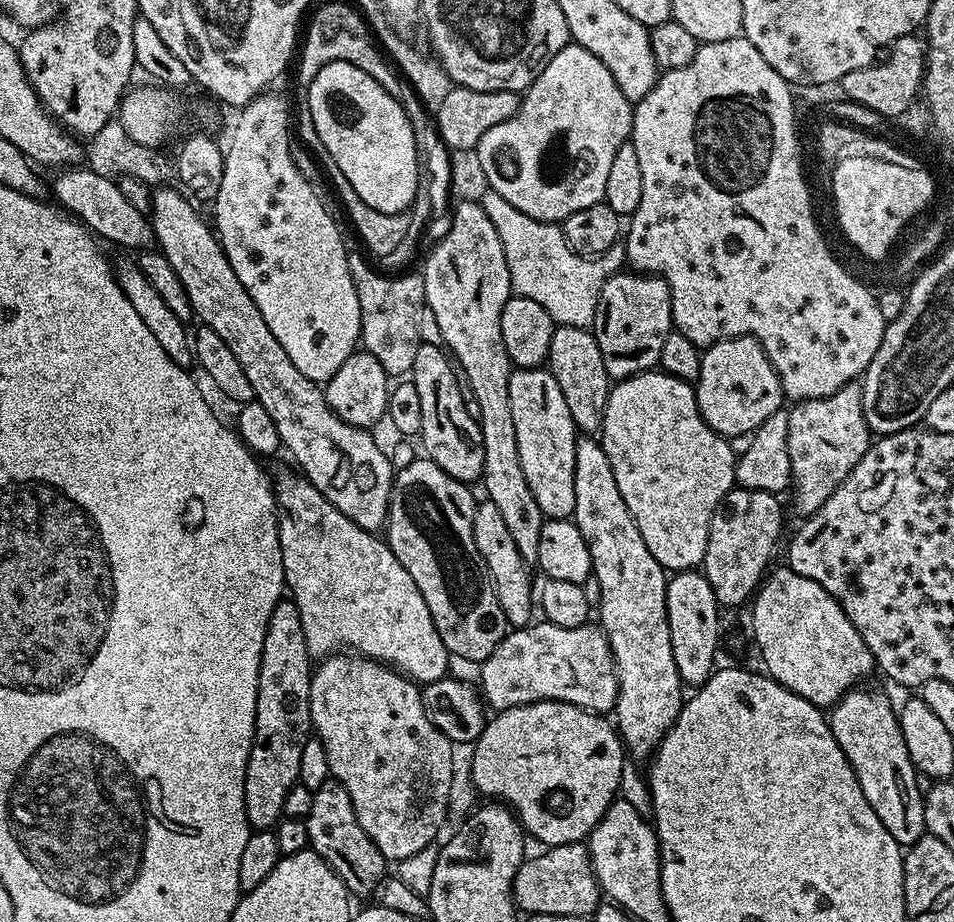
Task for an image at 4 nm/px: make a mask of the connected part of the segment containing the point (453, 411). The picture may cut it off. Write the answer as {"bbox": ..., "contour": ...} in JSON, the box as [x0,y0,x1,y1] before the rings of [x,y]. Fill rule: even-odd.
{"bbox":[410,343,484,486],"contour":[[[421,343],[414,358],[410,383],[418,390],[422,405],[422,430],[418,440],[420,444],[424,443],[428,451],[425,452],[427,459],[446,470],[450,478],[469,486],[475,485],[475,480],[477,483],[484,474],[482,430],[479,419],[472,416],[470,410],[466,410],[466,402],[462,402],[462,390],[458,390],[458,372],[449,353],[440,344]]]}

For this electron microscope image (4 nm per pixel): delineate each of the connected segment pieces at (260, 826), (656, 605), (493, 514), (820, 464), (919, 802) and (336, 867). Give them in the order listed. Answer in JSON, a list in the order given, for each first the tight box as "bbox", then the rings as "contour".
[{"bbox":[244,599,312,830],"contour":[[[281,599],[266,626],[262,646],[262,662],[258,674],[256,733],[248,755],[244,779],[246,818],[256,830],[272,830],[284,816],[287,794],[299,781],[302,750],[312,732],[310,718],[310,657],[306,634],[302,634],[302,618],[291,599]]]},{"bbox":[572,434,686,761],"contour":[[[588,434],[581,435],[576,441],[572,516],[582,538],[586,538],[586,546],[592,559],[592,575],[598,578],[598,585],[601,586],[598,624],[608,636],[618,678],[614,724],[631,759],[633,756],[636,760],[647,761],[662,742],[664,735],[672,729],[672,723],[678,718],[686,699],[678,666],[674,666],[674,650],[670,650],[670,622],[666,618],[669,577],[666,569],[654,558],[654,554],[646,550],[646,542],[642,542],[642,534],[638,534],[638,526],[630,510],[626,510],[622,494],[618,494],[618,482],[614,482],[614,470],[610,470],[610,458],[606,458],[606,450],[599,439]]]},{"bbox":[474,498,534,629],"contour":[[[487,498],[481,499],[476,505],[476,513],[474,514],[474,546],[478,546],[478,554],[482,554],[482,558],[488,567],[488,576],[492,580],[492,585],[496,591],[498,598],[498,606],[502,606],[502,614],[508,620],[509,625],[513,629],[527,628],[533,623],[532,608],[534,612],[534,584],[532,588],[532,576],[530,566],[522,558],[522,554],[518,554],[518,546],[514,546],[514,538],[510,534],[510,530],[506,527],[506,521],[502,519],[502,513],[498,511],[498,506],[494,506],[494,502],[490,502]]]},{"bbox":[788,382,870,517],"contour":[[[853,382],[829,396],[801,400],[793,407],[796,409],[788,412],[788,449],[792,467],[790,492],[796,495],[796,508],[801,517],[813,516],[828,501],[870,446],[860,389],[861,385]]]},{"bbox":[827,686,926,846],"contour":[[[857,686],[851,692],[845,692],[840,700],[832,705],[827,713],[828,728],[834,734],[838,746],[842,746],[842,754],[846,754],[846,758],[862,786],[862,794],[866,794],[866,802],[870,802],[870,806],[874,806],[874,814],[878,814],[882,826],[886,826],[886,830],[890,830],[890,834],[897,842],[902,846],[907,846],[918,842],[918,838],[925,835],[926,832],[924,797],[919,784],[921,781],[918,779],[918,773],[912,764],[910,754],[906,750],[906,738],[902,738],[900,717],[894,704],[892,708],[886,693],[879,692],[876,688],[864,687],[868,686]]]},{"bbox":[306,778,386,897],"contour":[[[329,778],[320,789],[313,791],[312,796],[313,805],[306,817],[312,851],[324,859],[338,878],[342,878],[353,897],[368,896],[372,891],[373,895],[385,879],[386,861],[366,830],[362,830],[354,814],[354,802],[350,802],[350,794],[346,794],[346,786]]]}]

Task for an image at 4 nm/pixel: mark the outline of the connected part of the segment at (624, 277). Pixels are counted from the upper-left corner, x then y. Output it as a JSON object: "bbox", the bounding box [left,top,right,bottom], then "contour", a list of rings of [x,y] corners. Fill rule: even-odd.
{"bbox":[590,270,673,381],"contour":[[[621,270],[602,286],[598,314],[590,331],[598,342],[598,350],[602,350],[606,374],[613,381],[653,371],[660,363],[666,334],[673,330],[670,290],[660,276]]]}

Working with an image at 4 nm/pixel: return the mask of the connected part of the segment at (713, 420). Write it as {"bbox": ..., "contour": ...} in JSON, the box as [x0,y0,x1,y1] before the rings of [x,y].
{"bbox":[694,336,786,438],"contour":[[[735,336],[719,340],[703,349],[700,358],[700,377],[694,382],[696,401],[702,418],[725,438],[744,436],[756,431],[770,418],[770,414],[781,411],[786,397],[782,382],[764,352],[753,336]]]}

